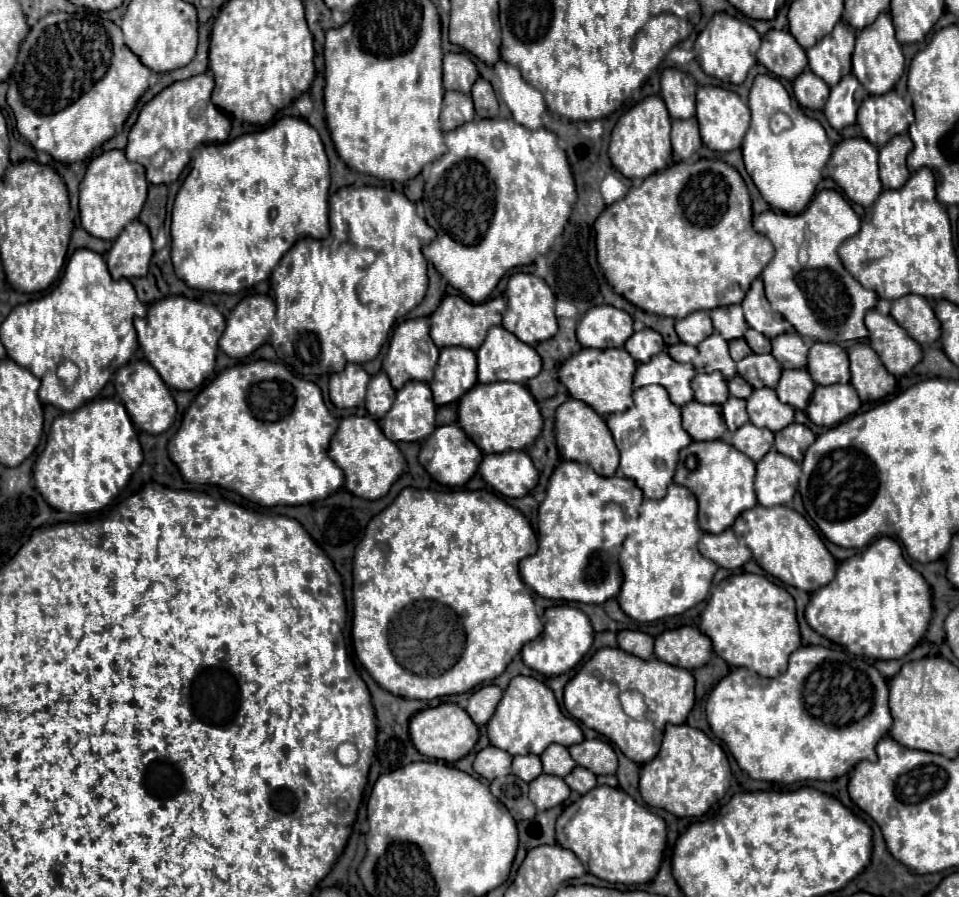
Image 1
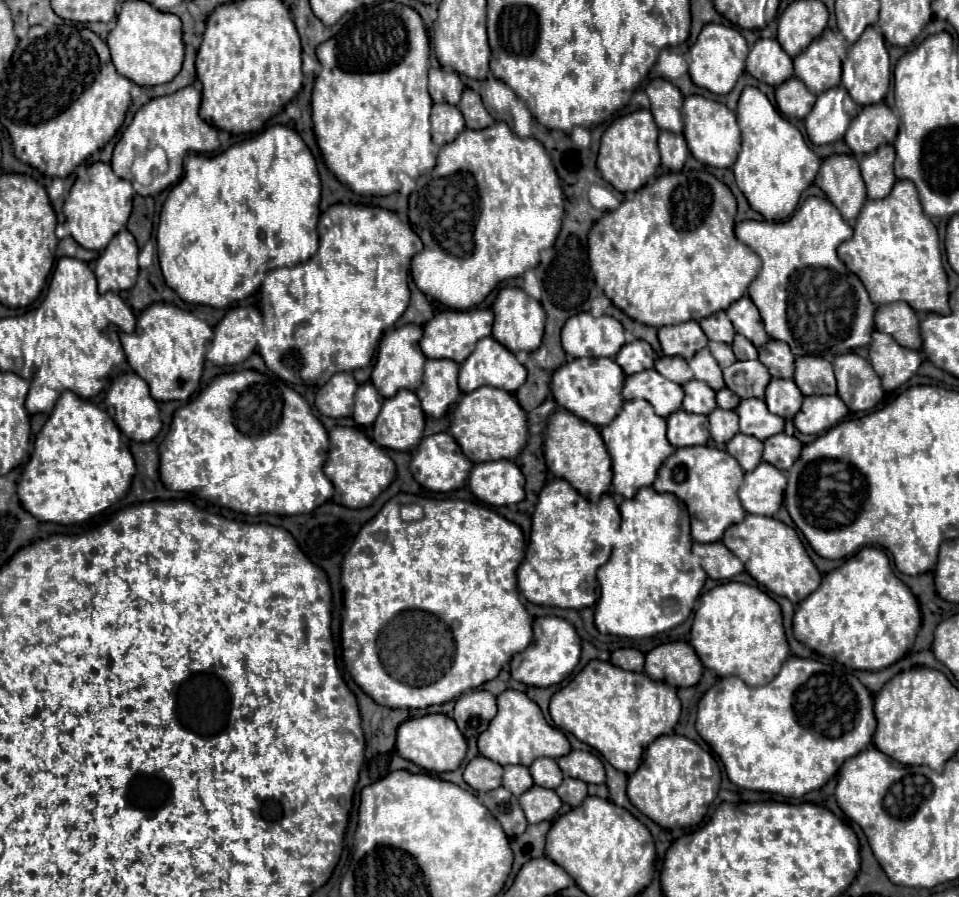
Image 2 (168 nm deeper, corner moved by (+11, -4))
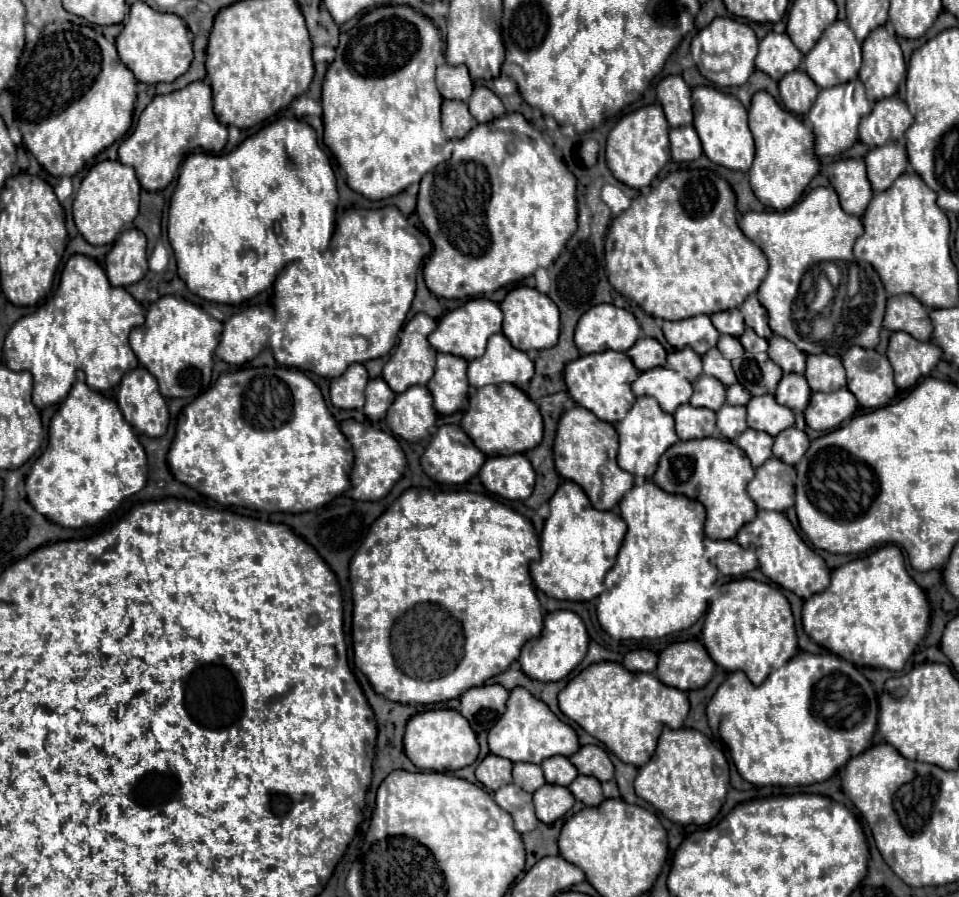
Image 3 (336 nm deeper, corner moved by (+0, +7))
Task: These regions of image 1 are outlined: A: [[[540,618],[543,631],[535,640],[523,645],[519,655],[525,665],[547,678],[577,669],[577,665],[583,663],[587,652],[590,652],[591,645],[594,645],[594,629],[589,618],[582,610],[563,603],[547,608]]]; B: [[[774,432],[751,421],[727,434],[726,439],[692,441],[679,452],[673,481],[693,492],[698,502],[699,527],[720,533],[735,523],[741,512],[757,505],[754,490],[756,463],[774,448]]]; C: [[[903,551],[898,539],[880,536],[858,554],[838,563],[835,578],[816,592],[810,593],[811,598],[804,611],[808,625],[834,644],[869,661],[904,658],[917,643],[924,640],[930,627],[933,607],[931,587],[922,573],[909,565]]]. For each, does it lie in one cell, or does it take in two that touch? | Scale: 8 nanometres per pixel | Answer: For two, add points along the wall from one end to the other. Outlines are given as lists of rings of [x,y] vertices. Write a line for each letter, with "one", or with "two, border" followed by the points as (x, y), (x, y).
A: one
B: two, border (725, 439), (741, 451), (756, 462)
C: one

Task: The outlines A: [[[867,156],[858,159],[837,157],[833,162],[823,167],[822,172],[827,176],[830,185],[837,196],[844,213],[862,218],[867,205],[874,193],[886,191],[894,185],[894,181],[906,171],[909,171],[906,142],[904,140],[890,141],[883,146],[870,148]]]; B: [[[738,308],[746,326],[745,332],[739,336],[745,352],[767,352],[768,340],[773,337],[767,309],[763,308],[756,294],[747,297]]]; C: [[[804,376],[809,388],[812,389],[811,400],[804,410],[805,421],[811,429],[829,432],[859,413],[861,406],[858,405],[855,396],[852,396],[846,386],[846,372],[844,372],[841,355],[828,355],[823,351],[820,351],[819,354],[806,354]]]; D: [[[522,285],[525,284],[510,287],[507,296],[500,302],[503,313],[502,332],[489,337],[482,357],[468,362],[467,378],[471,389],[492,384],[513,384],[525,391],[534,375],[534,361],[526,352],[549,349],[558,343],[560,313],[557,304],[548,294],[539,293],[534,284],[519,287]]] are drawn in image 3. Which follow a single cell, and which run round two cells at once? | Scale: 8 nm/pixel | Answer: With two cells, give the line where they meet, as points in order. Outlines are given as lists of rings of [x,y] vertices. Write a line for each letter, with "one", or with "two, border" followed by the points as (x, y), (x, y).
A: two, border (864, 159), (866, 177), (874, 192)
B: two, border (746, 327), (750, 326), (762, 338), (767, 340)
C: two, border (845, 386), (829, 391), (812, 392)
D: two, border (502, 332), (516, 348), (525, 352)

